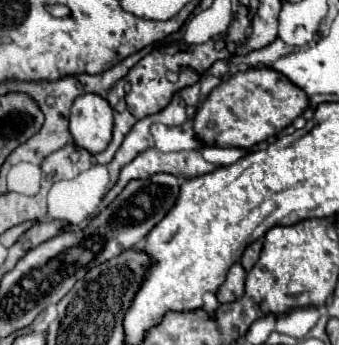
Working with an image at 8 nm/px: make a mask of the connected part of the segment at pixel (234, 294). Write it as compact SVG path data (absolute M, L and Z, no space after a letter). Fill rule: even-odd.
M234 263L228 271L226 281L222 283L222 287L216 291L216 297L220 303L230 303L236 301L242 293L244 293L244 279L246 279L246 271L242 269L240 263Z

